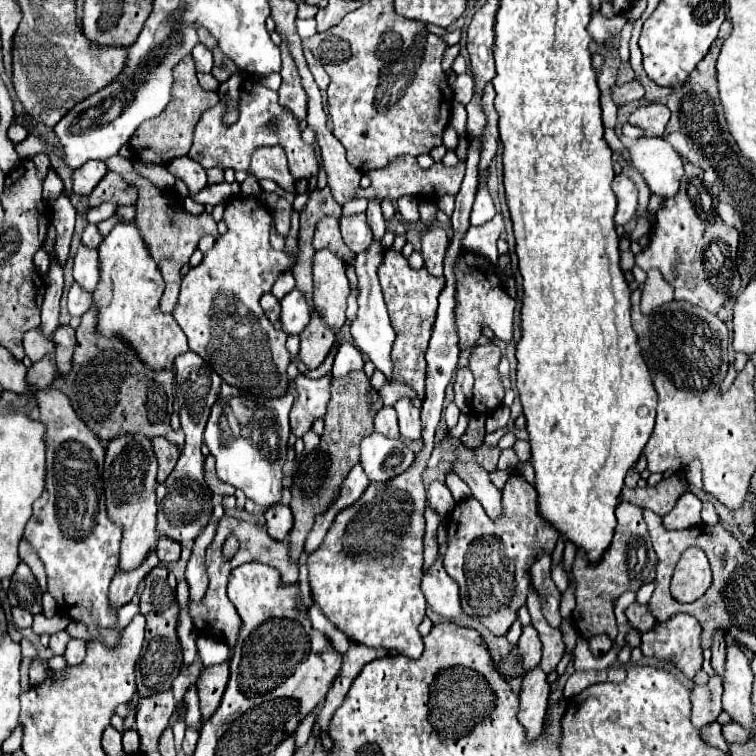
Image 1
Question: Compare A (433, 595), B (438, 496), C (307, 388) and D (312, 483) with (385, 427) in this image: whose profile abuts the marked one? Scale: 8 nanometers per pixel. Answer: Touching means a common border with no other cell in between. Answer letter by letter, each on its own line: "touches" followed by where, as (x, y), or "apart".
A: apart
B: apart
C: apart
D: touches (374, 417)

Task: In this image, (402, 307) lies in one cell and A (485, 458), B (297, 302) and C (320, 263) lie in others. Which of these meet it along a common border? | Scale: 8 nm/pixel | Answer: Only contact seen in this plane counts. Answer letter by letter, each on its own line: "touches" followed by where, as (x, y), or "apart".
A: apart
B: apart
C: apart

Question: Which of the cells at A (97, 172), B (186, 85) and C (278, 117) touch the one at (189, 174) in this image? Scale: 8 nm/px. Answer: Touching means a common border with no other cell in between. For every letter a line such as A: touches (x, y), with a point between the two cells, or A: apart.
A: apart
B: touches (176, 157)
C: touches (196, 161)

